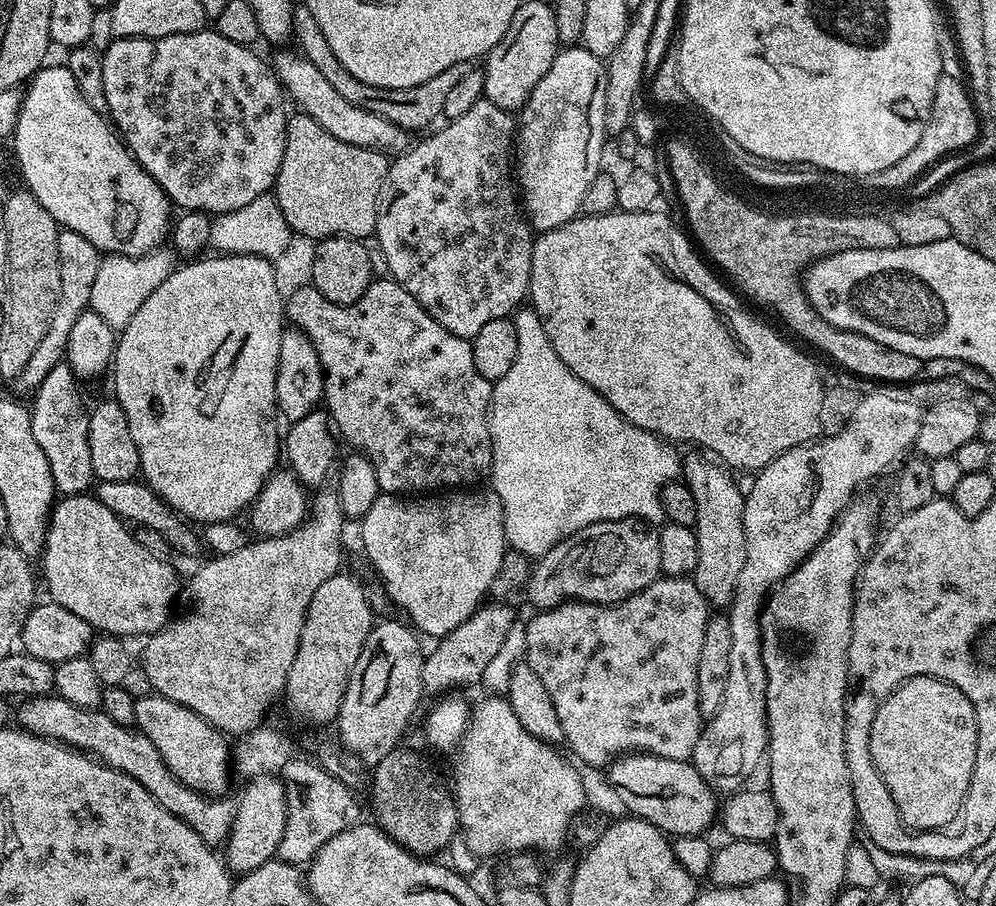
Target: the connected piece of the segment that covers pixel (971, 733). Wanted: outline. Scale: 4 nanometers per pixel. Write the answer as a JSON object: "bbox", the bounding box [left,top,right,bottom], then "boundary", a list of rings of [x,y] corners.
{"bbox":[870,676,977,831],"boundary":[[[912,676],[888,696],[874,716],[870,754],[875,769],[890,790],[900,819],[911,831],[937,831],[959,817],[977,756],[977,718],[973,704],[957,687],[934,676]]]}

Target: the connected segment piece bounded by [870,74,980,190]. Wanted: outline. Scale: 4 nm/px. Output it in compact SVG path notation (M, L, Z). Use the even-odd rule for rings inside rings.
M941 75L938 86L934 86L934 102L930 106L928 120L922 130L922 138L914 145L914 150L906 154L894 166L886 166L886 170L878 170L870 178L870 184L881 190L888 190L890 185L899 184L902 190L913 185L933 164L952 153L971 149L976 135L980 132L980 120L976 117L976 108L972 105L973 93L966 87L961 77Z

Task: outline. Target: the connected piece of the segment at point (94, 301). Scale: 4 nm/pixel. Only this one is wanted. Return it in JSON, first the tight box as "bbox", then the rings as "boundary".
{"bbox":[90,246,178,330],"boundary":[[[161,246],[148,252],[144,256],[114,256],[105,255],[98,266],[98,275],[90,293],[91,311],[106,322],[113,330],[125,328],[134,318],[134,314],[141,308],[142,302],[170,278],[170,274],[178,267],[178,256],[171,247]]]}

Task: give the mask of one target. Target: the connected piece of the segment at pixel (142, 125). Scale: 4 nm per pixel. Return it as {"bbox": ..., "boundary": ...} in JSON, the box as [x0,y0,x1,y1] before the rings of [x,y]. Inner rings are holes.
{"bbox":[100,30,289,214],"boundary":[[[205,30],[194,34],[174,34],[166,38],[116,38],[112,44],[102,52],[100,57],[103,75],[103,89],[105,91],[108,116],[114,125],[119,137],[128,145],[131,152],[150,178],[162,186],[162,190],[168,195],[173,205],[180,210],[194,212],[207,212],[219,214],[221,212],[233,212],[246,202],[254,202],[254,198],[263,196],[273,191],[278,170],[282,166],[282,154],[286,146],[286,126],[289,113],[284,112],[286,105],[286,93],[280,86],[280,79],[272,70],[272,65],[267,59],[263,60],[258,53],[252,52],[249,45],[230,42],[230,38],[222,38],[215,30]]]}

